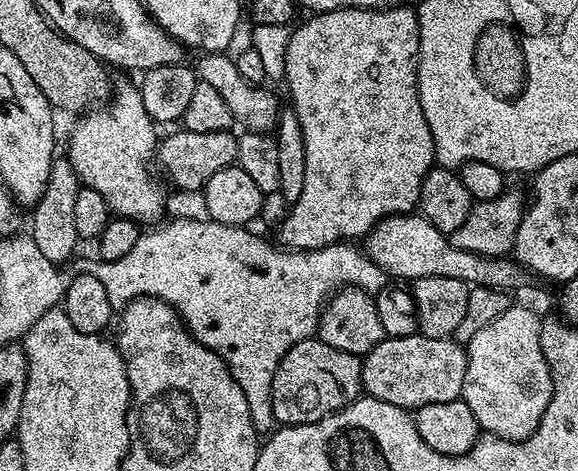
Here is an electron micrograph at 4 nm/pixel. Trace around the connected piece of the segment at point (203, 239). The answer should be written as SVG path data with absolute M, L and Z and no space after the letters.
M203 217L200 218L176 218L173 222L165 221L155 228L145 229L141 233L138 244L134 244L132 251L128 255L122 256L122 260L110 260L109 262L91 260L92 262L82 266L82 270L85 274L98 276L98 281L106 288L106 296L110 296L110 304L114 308L122 308L126 303L133 302L135 298L157 298L176 307L176 313L180 315L180 319L183 320L184 326L191 332L192 337L198 339L206 349L214 351L228 366L228 370L246 396L246 404L250 408L257 431L268 432L277 425L272 407L272 381L282 356L286 356L286 352L290 352L290 348L294 348L294 344L313 337L317 333L320 325L320 313L324 311L324 304L337 290L345 286L359 286L362 290L375 292L385 286L386 275L382 268L378 268L378 264L374 264L374 260L368 258L367 253L359 245L349 244L347 241L335 242L332 246L317 250L289 250L287 248L275 250L270 243L263 242L256 234L251 234L251 229L242 226L227 226L205 220Z

